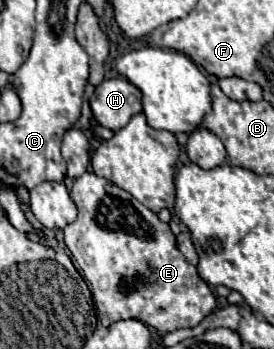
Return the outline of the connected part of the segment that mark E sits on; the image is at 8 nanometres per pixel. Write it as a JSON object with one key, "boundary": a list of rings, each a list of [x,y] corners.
{"boundary":[[[83,173],[75,179],[71,197],[79,215],[63,229],[65,245],[85,275],[97,317],[105,327],[121,319],[139,319],[161,333],[169,333],[199,325],[216,309],[217,298],[199,277],[197,267],[177,249],[169,225],[135,201],[131,193],[95,173]]]}

